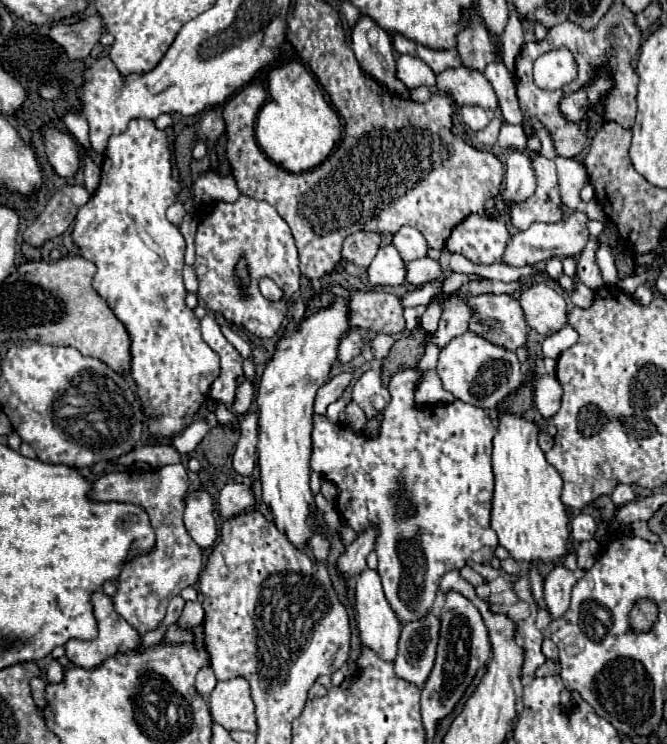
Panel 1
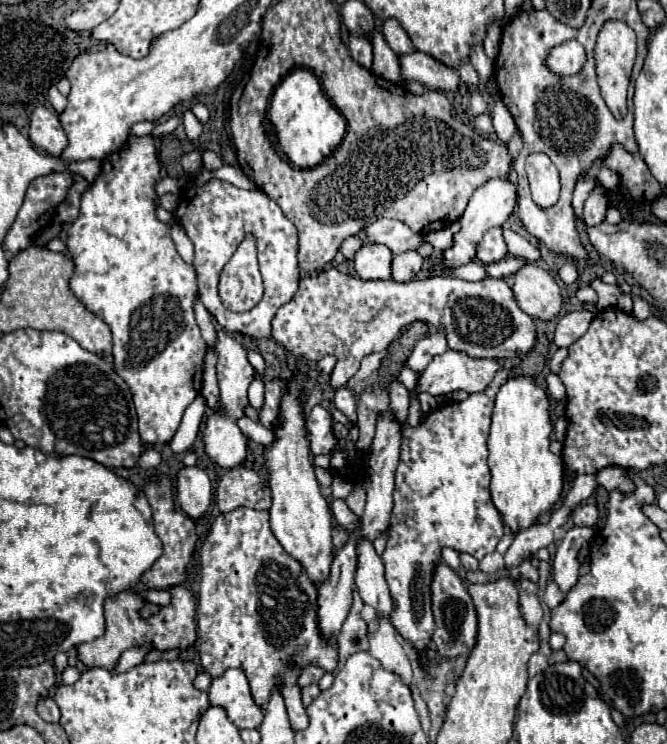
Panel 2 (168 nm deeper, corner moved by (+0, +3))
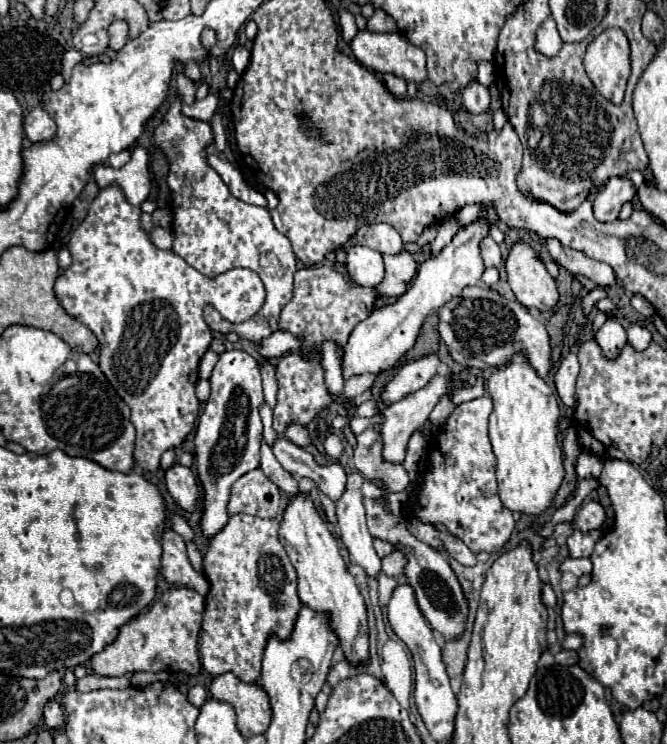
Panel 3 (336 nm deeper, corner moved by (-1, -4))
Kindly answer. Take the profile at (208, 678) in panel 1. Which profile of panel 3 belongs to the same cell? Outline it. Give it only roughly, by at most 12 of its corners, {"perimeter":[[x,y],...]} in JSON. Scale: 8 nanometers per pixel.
{"perimeter":[[196,685],[188,691],[188,701],[200,707],[206,701],[206,689]]}

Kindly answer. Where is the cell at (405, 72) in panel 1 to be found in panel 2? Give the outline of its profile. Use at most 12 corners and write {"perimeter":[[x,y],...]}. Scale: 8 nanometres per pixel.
{"perimeter":[[373,30],[371,70],[385,80],[399,82],[397,54]]}

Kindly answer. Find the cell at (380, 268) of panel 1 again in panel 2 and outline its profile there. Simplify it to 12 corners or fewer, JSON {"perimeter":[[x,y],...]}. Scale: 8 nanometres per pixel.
{"perimeter":[[363,244],[353,262],[363,280],[391,278],[391,250]]}

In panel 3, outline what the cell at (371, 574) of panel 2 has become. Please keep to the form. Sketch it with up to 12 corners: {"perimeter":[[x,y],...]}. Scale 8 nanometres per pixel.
{"perimeter":[[350,473],[336,501],[340,539],[352,565],[368,577],[382,573],[382,561],[366,527],[360,487]]}

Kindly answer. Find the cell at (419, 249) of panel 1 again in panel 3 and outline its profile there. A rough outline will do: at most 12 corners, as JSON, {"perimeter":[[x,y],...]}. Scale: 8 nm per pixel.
{"perimeter":[[388,223],[360,227],[356,241],[382,255],[404,249]]}

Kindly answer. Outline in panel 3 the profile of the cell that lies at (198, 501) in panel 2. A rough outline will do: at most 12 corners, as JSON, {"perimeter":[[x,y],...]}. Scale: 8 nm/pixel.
{"perimeter":[[172,465],[166,487],[176,505],[196,511],[200,487],[188,467]]}

